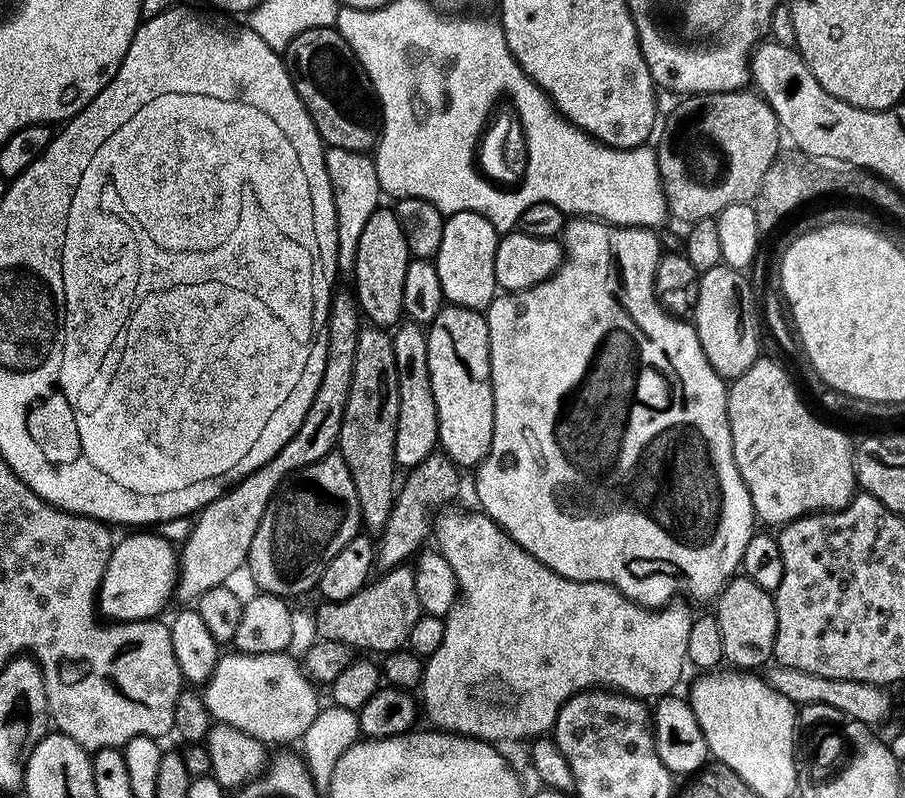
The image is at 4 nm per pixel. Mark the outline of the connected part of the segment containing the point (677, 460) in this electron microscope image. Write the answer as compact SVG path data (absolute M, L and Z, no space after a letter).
M572 218L564 225L562 233L562 247L564 259L560 261L559 270L549 278L538 282L532 288L521 292L504 292L497 295L496 299L488 305L486 315L488 318L488 345L490 346L490 374L492 375L492 401L494 402L494 426L492 427L492 446L480 461L476 472L476 500L479 511L492 519L499 528L504 529L518 546L522 546L533 556L538 558L550 570L554 570L560 576L571 580L585 580L586 582L598 581L599 584L610 584L621 592L627 600L634 604L641 604L644 608L663 608L675 601L685 592L696 600L708 600L719 597L720 591L729 580L737 575L738 569L743 562L743 550L750 542L754 529L757 527L756 511L752 508L750 494L742 482L742 474L738 474L738 466L734 462L732 453L732 435L728 425L728 391L723 376L719 376L710 366L702 346L698 342L698 334L695 327L687 319L677 318L660 304L656 297L655 272L662 255L660 240L657 233L650 228L621 228L609 226L595 218Z

